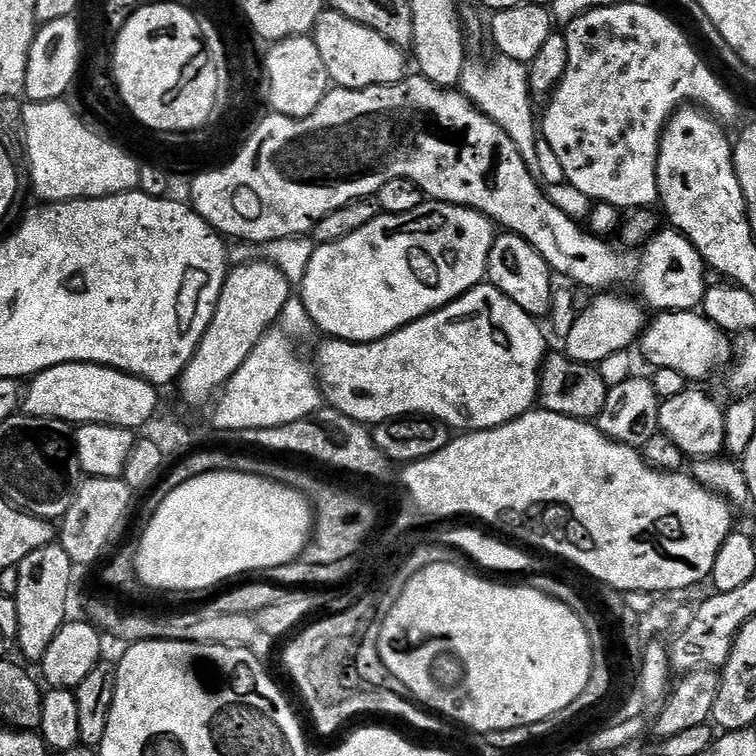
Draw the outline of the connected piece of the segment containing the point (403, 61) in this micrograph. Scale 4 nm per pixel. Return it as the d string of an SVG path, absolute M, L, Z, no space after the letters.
M324 11L310 35L318 46L318 54L322 54L322 62L326 62L329 81L335 87L369 88L396 84L409 71L410 60L405 49L394 46L389 40L382 38L382 34L346 18L341 12Z

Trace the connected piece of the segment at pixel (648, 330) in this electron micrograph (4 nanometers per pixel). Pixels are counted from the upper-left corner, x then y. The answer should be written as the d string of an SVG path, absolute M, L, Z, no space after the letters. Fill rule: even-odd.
M699 311L691 312L662 312L653 315L647 321L646 327L640 333L638 341L638 349L644 355L644 360L649 364L649 369L655 370L678 370L678 374L682 374L685 381L688 382L704 382L707 376L712 376L716 371L727 369L734 359L734 344L730 339L729 333L724 332L714 322L710 322L707 316Z

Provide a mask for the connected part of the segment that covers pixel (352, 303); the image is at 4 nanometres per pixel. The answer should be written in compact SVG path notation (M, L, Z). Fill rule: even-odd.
M426 202L422 206L418 206L418 210L410 210L410 214L402 214L401 216L381 214L374 218L374 222L362 226L362 230L357 230L354 234L342 238L342 242L317 244L314 258L310 258L310 266L306 266L306 278L298 286L298 296L300 292L299 299L306 306L313 325L317 329L321 328L322 331L328 332L324 334L337 340L352 340L356 344L368 344L371 340L380 340L400 328L405 328L406 325L412 324L415 320L421 320L423 316L428 316L437 308L444 308L451 300L456 300L463 292L468 292L481 283L488 270L488 255L493 239L494 225L488 217L472 208L463 208L457 204Z

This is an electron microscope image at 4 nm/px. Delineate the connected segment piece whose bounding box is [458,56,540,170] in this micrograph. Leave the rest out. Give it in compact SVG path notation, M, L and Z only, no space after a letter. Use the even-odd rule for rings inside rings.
M500 56L491 68L483 68L475 62L469 63L462 72L458 88L480 112L486 114L496 125L506 131L522 154L523 162L534 170L538 164L536 144L540 139L538 120L534 118L534 97L528 82L529 67L513 59Z

